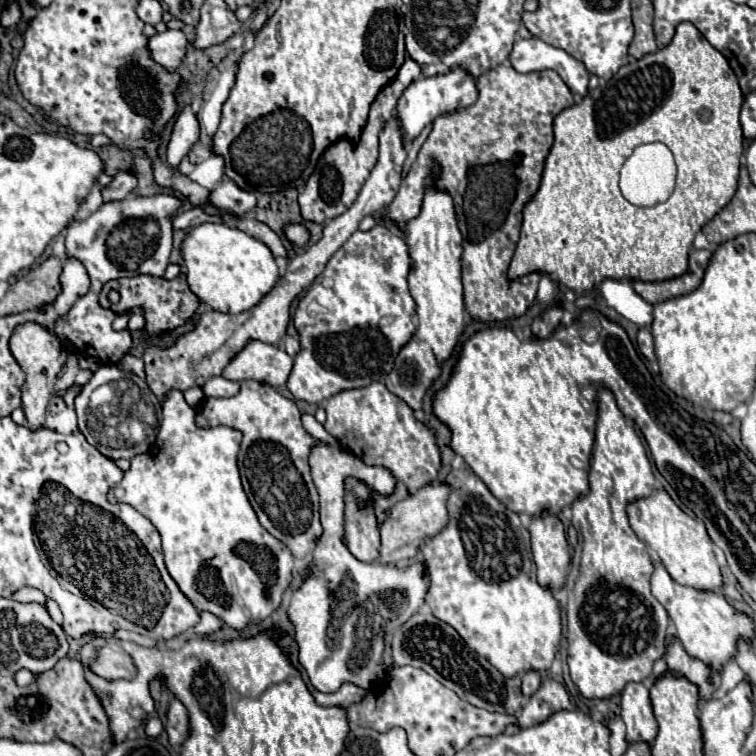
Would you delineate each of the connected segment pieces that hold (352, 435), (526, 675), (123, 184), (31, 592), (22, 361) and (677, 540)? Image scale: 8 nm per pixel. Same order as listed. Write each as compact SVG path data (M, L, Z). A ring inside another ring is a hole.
M370 383L368 387L348 389L348 391L342 391L334 397L330 397L328 405L326 405L326 415L328 415L328 419L324 423L326 431L330 435L334 435L350 453L358 455L368 465L388 467L394 473L394 477L398 479L398 487L396 487L396 493L392 497L382 497L378 493L370 495L370 505L374 507L378 523L386 517L386 509L390 509L398 499L412 495L414 491L418 491L420 487L424 487L424 485L428 485L430 481L436 479L436 473L440 469L440 451L436 447L434 433L426 425L416 421L414 415L412 415L412 409L406 403L402 403L402 399L392 395L382 383Z
M530 669L530 671L522 671L520 677L522 677L522 693L530 697L540 687L540 673Z
M124 169L124 171L118 171L112 179L112 183L108 187L102 189L102 197L104 201L110 201L110 199L124 199L130 195L130 191L138 185L138 177L132 173L132 169Z
M22 587L22 589L18 589L18 591L12 595L12 599L14 599L14 601L20 601L20 603L28 603L28 601L36 601L36 603L40 603L40 605L46 603L46 595L44 595L42 591L38 591L38 589L32 589L32 587Z
M26 321L18 325L10 337L10 351L22 371L26 373L26 383L22 385L22 409L28 419L30 429L38 429L44 423L44 413L48 407L48 401L52 397L52 391L56 389L56 377L62 365L66 363L66 349L62 341L52 335L44 325Z
M664 489L654 491L650 497L632 501L626 511L628 511L630 525L634 533L638 535L638 539L658 553L660 561L664 563L664 567L668 569L670 577L676 583L690 585L696 589L710 589L710 591L720 589L722 585L720 567L716 563L712 541L701 519L682 511Z

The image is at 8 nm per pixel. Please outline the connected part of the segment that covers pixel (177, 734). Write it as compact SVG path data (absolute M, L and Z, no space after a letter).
M172 699L166 717L168 717L166 733L170 737L170 745L174 749L178 749L182 745L182 741L186 739L186 735L188 735L188 711L178 699Z

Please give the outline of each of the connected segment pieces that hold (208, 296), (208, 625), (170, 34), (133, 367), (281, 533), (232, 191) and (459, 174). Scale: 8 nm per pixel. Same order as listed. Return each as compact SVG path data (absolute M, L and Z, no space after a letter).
M202 223L188 229L180 251L190 291L220 313L248 311L278 281L278 267L270 249L262 241L224 223Z
M200 611L200 621L194 625L194 631L196 633L214 633L214 631L218 631L218 627L220 627L220 623L218 623L218 617L216 615L212 615L212 613L208 613L208 611Z
M164 31L148 39L148 51L152 61L166 69L176 69L186 53L186 37L182 31Z
M126 355L120 363L124 363L124 369L126 369L126 371L136 373L138 377L144 377L144 363L142 363L138 357L134 357L134 355Z
M242 381L234 397L208 397L196 409L196 425L202 429L224 425L242 433L238 469L248 481L250 503L262 527L280 539L294 557L306 559L322 535L318 491L308 465L310 451L318 445L318 439L302 427L302 413L296 403L266 383Z
M222 181L216 189L212 189L208 193L206 199L212 207L222 209L226 213L234 213L234 215L246 215L254 209L256 205L256 195L252 191L244 191L240 189L234 181Z
M502 63L478 77L478 91L480 97L474 105L434 119L434 129L422 145L416 163L402 179L396 199L390 203L390 211L394 211L394 219L412 219L414 215L418 215L422 205L422 191L426 189L426 175L430 175L430 159L438 159L438 163L442 163L442 179L438 179L438 187L446 187L446 191L450 191L456 207L458 225L464 237L462 283L466 309L474 319L488 323L522 315L536 297L542 273L538 271L528 273L526 277L510 279L508 267L522 227L522 209L528 201L532 201L540 187L544 161L554 143L554 115L558 115L566 107L572 107L574 99L568 85L552 69L518 73Z

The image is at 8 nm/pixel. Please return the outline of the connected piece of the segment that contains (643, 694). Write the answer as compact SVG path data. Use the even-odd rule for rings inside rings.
M628 683L622 691L622 721L626 725L628 743L652 743L658 735L658 725L652 713L648 689L642 683Z

